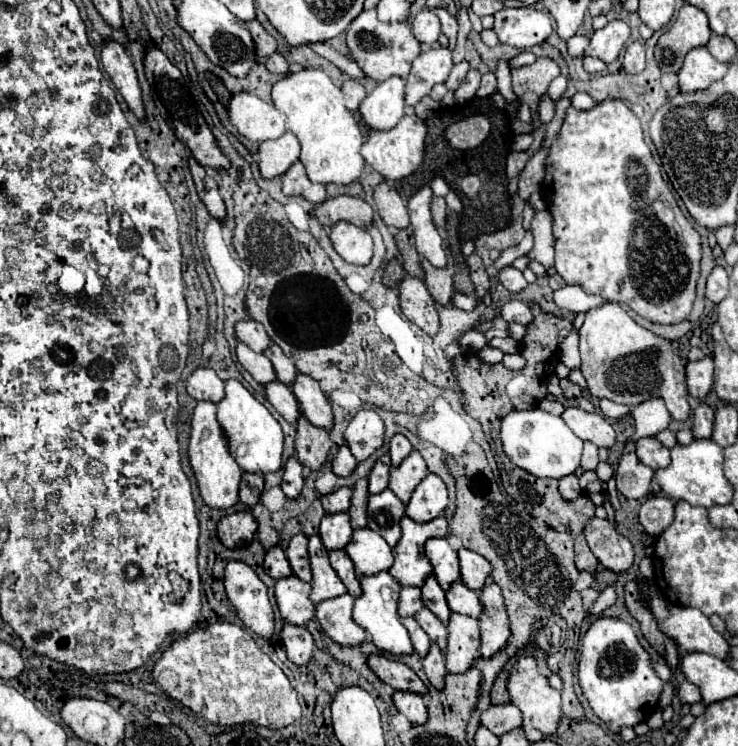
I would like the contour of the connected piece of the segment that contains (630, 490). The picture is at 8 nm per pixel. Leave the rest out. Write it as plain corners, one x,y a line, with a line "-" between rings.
624,453
620,457
620,465
618,465
618,473
614,475
618,491
626,497
626,499
640,499
646,497
650,491
650,481
654,477
654,471
640,463
636,453

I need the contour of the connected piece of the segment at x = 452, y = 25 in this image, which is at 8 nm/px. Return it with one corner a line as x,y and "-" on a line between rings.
432,9
432,11
438,15
438,19
442,23
442,33
446,33
446,37
450,41
450,49
454,49
454,45
456,45
456,33
458,33
458,21
456,21
456,17
452,17
444,9

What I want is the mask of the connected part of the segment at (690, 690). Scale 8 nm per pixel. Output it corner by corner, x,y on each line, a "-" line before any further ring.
684,681
680,687
678,687
678,697
682,703
688,703
688,705
694,705
694,703
700,703
700,691
696,685

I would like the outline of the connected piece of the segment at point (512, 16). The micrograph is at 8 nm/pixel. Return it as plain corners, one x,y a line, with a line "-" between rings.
534,7
520,9
502,9
494,15
494,31
500,43
530,49
544,43
552,33
552,21
544,11

